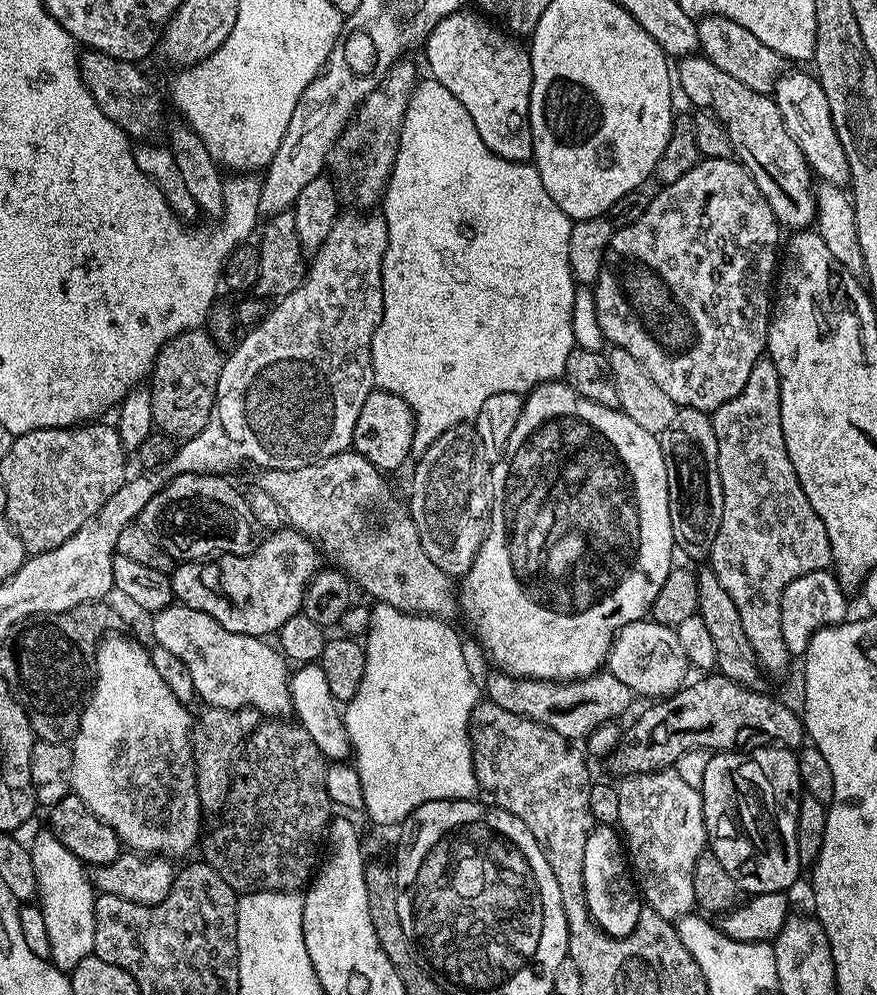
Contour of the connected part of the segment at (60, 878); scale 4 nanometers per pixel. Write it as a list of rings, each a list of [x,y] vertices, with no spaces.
[[[51,830],[43,831],[30,840],[38,905],[45,916],[50,959],[61,972],[71,974],[82,958],[94,953],[94,906],[97,893],[82,861],[70,854],[70,850],[58,842]]]

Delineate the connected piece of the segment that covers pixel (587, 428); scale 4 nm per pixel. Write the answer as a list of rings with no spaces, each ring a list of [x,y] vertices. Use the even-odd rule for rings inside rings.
[[[553,382],[551,384],[538,384],[531,392],[523,397],[524,409],[521,410],[521,417],[518,418],[517,426],[513,433],[510,434],[509,440],[506,442],[503,451],[500,452],[498,459],[490,468],[490,515],[488,517],[488,533],[484,535],[482,546],[478,550],[478,554],[474,558],[474,562],[470,566],[470,570],[464,573],[462,583],[458,588],[458,608],[468,619],[468,624],[472,627],[472,632],[476,635],[478,643],[484,647],[484,652],[493,660],[495,667],[501,672],[505,672],[508,676],[518,676],[530,680],[555,680],[557,682],[571,682],[573,680],[585,680],[587,676],[595,676],[597,672],[605,667],[608,651],[612,645],[612,639],[616,637],[616,632],[622,630],[622,626],[626,626],[635,620],[645,619],[651,613],[654,598],[658,598],[658,590],[662,590],[662,582],[666,582],[666,578],[672,572],[674,561],[672,561],[672,552],[674,553],[674,545],[672,543],[672,527],[670,526],[670,498],[668,497],[668,479],[666,478],[666,462],[662,458],[662,450],[660,449],[660,441],[657,433],[650,430],[642,430],[642,426],[638,426],[638,422],[634,422],[634,418],[630,418],[625,412],[619,408],[607,408],[598,402],[590,402],[586,398],[582,398],[569,388],[567,383]]]

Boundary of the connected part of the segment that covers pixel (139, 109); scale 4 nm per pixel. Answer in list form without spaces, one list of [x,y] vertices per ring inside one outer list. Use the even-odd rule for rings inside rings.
[[[88,50],[79,57],[80,80],[90,90],[94,102],[115,122],[129,138],[136,142],[149,139],[151,132],[156,132],[164,124],[164,112],[160,109],[160,96],[156,88],[139,72],[131,60],[115,60],[110,54]]]

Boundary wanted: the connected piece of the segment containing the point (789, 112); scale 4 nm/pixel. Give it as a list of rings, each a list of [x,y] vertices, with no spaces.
[[[785,71],[776,82],[774,99],[782,114],[782,122],[786,122],[786,130],[798,142],[809,168],[823,183],[848,184],[848,163],[846,154],[838,142],[838,130],[834,130],[834,122],[830,118],[830,102],[826,102],[826,94],[822,94],[820,81],[811,71]]]

